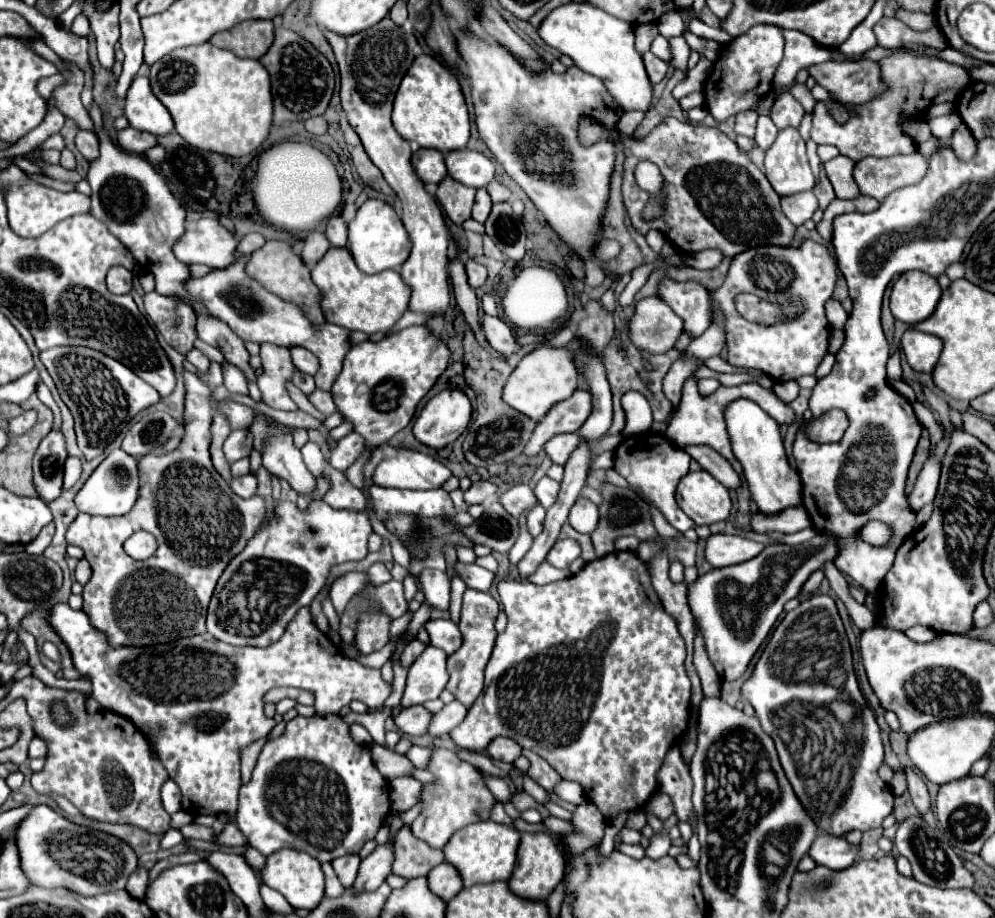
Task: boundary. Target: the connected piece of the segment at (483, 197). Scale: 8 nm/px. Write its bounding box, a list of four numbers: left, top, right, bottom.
[472,188,492,224]

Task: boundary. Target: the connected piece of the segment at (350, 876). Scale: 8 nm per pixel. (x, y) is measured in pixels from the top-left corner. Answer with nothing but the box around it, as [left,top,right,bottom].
[332,854,360,886]

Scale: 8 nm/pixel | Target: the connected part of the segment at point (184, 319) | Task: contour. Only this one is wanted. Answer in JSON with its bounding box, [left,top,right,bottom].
[144,292,198,354]

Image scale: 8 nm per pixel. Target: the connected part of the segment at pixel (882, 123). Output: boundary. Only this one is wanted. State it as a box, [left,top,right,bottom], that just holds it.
[810,54,970,162]

